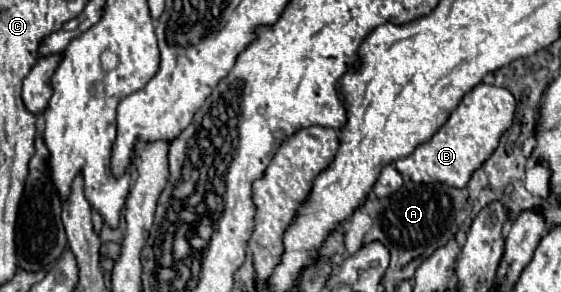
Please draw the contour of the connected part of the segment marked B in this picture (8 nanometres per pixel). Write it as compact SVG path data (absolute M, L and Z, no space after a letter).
M481 82L475 86L459 106L451 112L449 120L433 134L431 140L419 144L413 154L395 162L395 168L409 176L413 182L445 182L455 188L463 188L471 174L493 154L503 132L513 124L515 100L507 88L497 88Z

